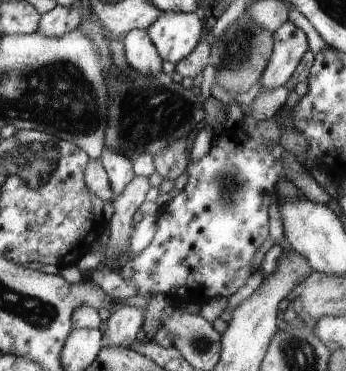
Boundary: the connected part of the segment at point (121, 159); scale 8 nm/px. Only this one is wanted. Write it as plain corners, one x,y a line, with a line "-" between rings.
105,146
99,157
107,172
111,187
116,197
126,188
126,185
136,176
132,165
133,161
125,154

